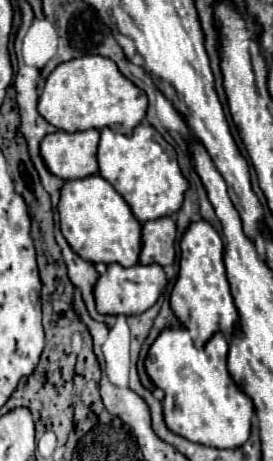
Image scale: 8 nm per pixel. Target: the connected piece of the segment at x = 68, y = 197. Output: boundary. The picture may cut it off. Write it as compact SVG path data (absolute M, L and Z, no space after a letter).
M93 174L89 178L81 178L81 180L67 180L61 190L59 218L61 218L61 232L63 232L65 240L83 260L93 262L93 264L117 262L125 268L137 264L137 254L141 254L141 224L133 216L129 204L123 200L123 196L103 176Z

